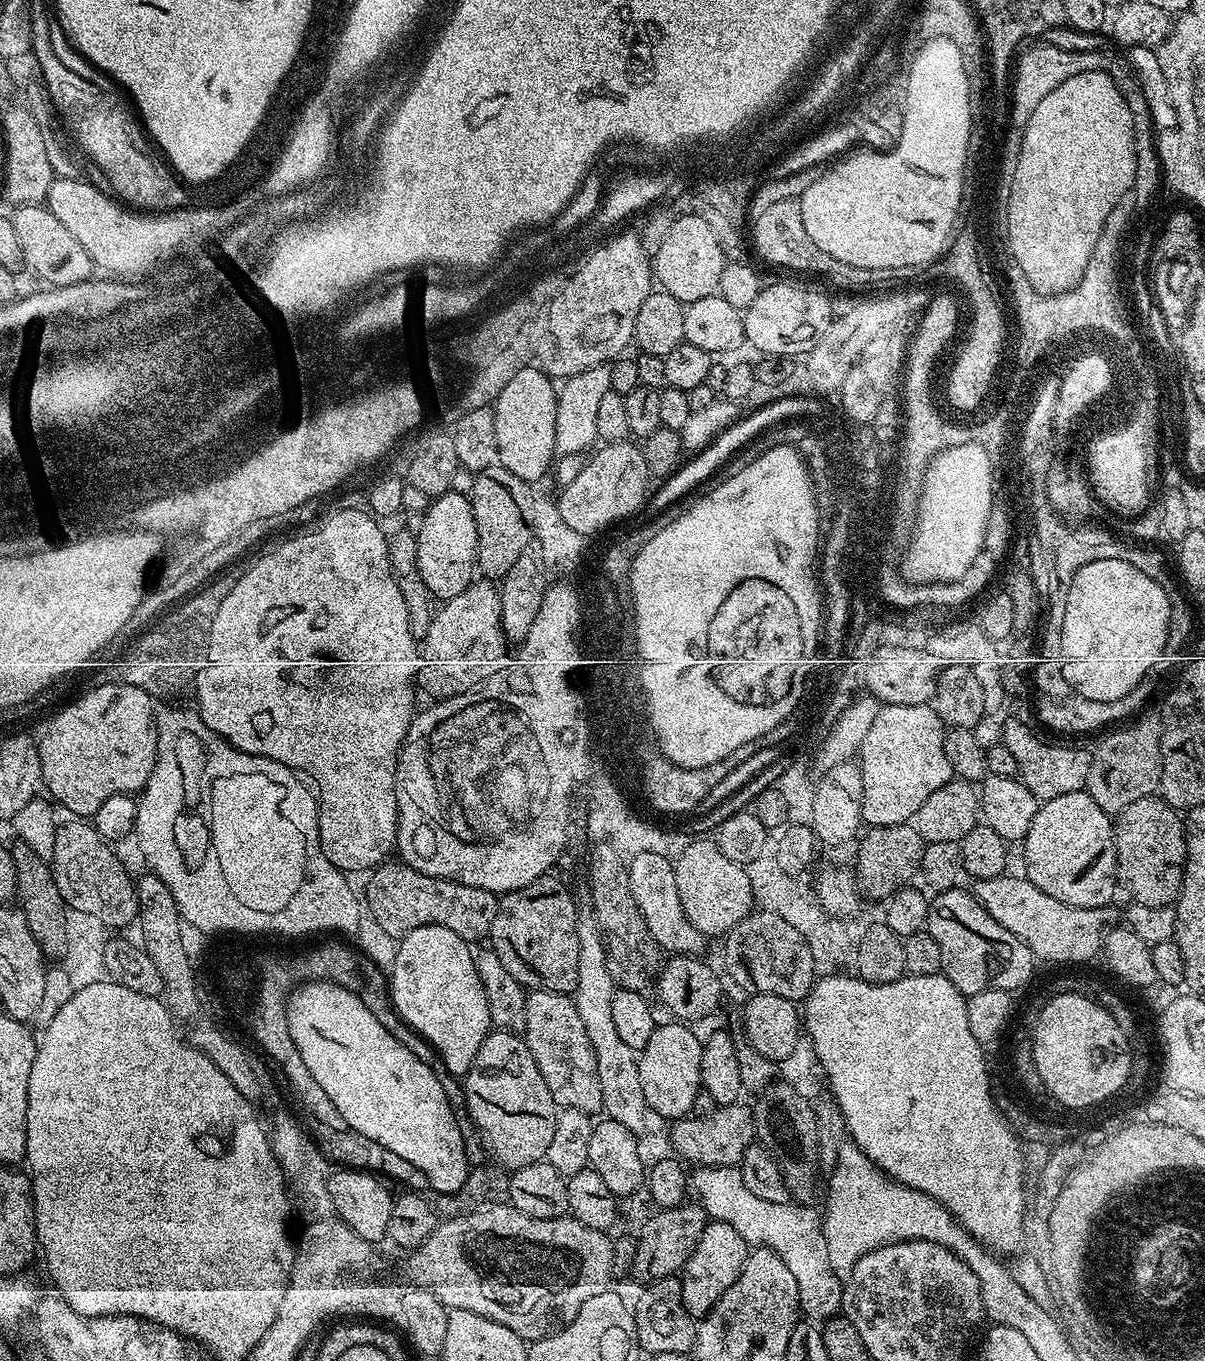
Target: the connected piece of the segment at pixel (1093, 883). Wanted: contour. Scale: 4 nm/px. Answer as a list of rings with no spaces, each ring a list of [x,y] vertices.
[[[1087,791],[1074,794],[1062,794],[1062,798],[1054,798],[1041,803],[1034,814],[1034,822],[1030,822],[1030,830],[1022,841],[1024,847],[1023,875],[1038,890],[1050,894],[1050,898],[1058,898],[1058,902],[1066,902],[1066,906],[1079,908],[1103,908],[1111,905],[1112,895],[1118,888],[1118,869],[1116,867],[1116,834],[1113,817],[1088,796]]]

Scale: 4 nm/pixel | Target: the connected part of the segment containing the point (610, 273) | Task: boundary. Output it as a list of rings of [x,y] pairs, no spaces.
[[[632,232],[618,235],[597,243],[587,253],[588,261],[565,282],[564,289],[561,287],[550,303],[546,313],[548,341],[538,348],[541,360],[539,363],[549,377],[567,378],[574,374],[582,374],[582,370],[590,370],[599,364],[608,364],[623,353],[620,351],[628,343],[629,345],[633,343],[638,310],[641,309],[642,302],[646,301],[647,296],[654,291],[654,264],[643,248],[639,235],[635,236]]]

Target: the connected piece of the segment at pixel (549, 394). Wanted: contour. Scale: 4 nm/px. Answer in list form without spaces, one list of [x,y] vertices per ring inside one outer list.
[[[525,366],[494,403],[496,430],[498,432],[499,464],[510,474],[529,482],[549,475],[556,451],[556,397],[553,381],[539,367]]]

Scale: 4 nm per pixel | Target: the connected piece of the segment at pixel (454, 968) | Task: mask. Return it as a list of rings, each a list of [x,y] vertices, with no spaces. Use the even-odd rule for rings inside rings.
[[[418,926],[399,937],[397,944],[392,972],[390,968],[392,1006],[404,1023],[432,1045],[445,1070],[462,1078],[492,1028],[473,949],[446,926]]]

